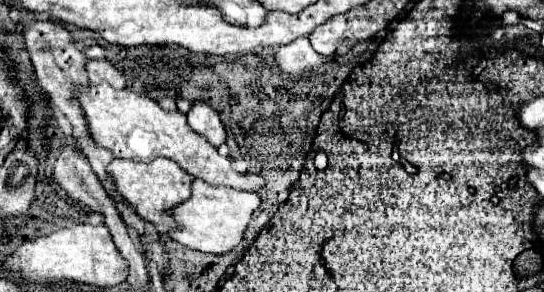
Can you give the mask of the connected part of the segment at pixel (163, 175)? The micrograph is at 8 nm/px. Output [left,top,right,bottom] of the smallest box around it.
[106,158,194,226]

